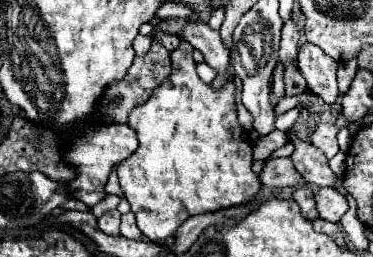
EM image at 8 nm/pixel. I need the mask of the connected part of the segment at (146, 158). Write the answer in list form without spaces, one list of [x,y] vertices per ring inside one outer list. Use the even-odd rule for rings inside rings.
[[[181,41],[181,45],[171,53],[171,75],[155,87],[143,105],[129,113],[127,125],[137,133],[139,147],[129,159],[119,163],[117,175],[125,199],[131,203],[131,211],[137,217],[137,227],[151,241],[173,237],[179,225],[191,215],[245,205],[257,195],[261,183],[251,169],[253,145],[249,133],[237,121],[235,85],[229,81],[221,89],[213,89],[203,83],[195,71],[193,47],[187,41]]]

